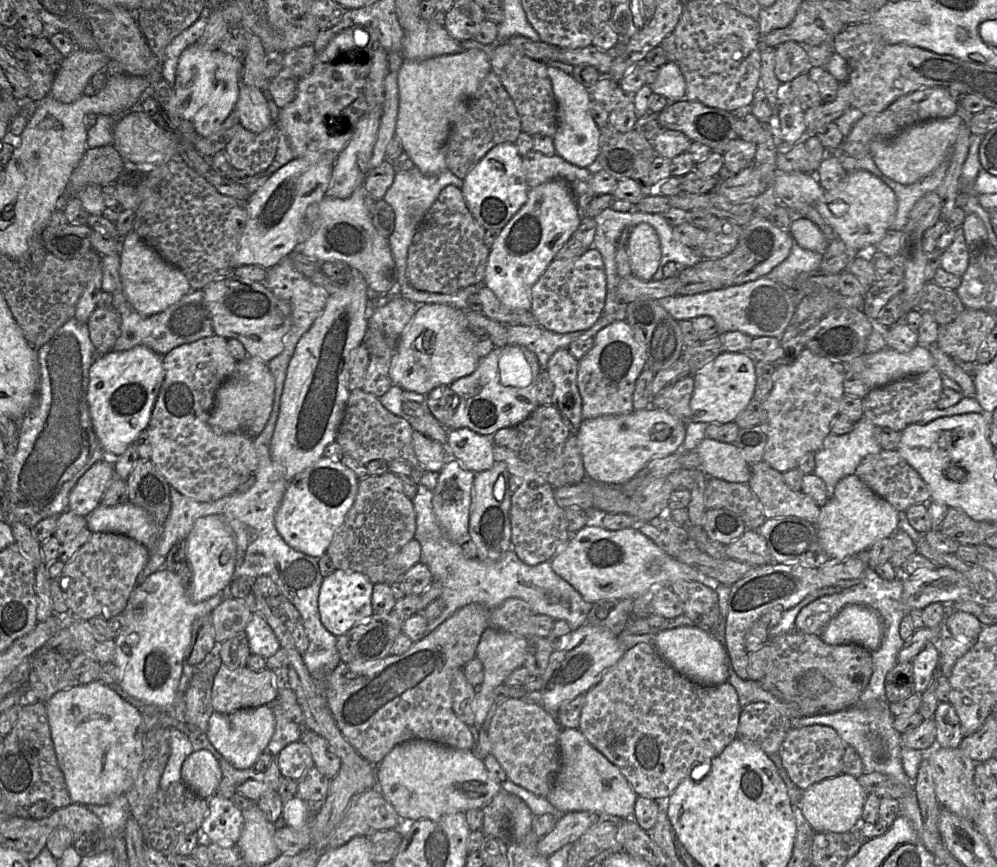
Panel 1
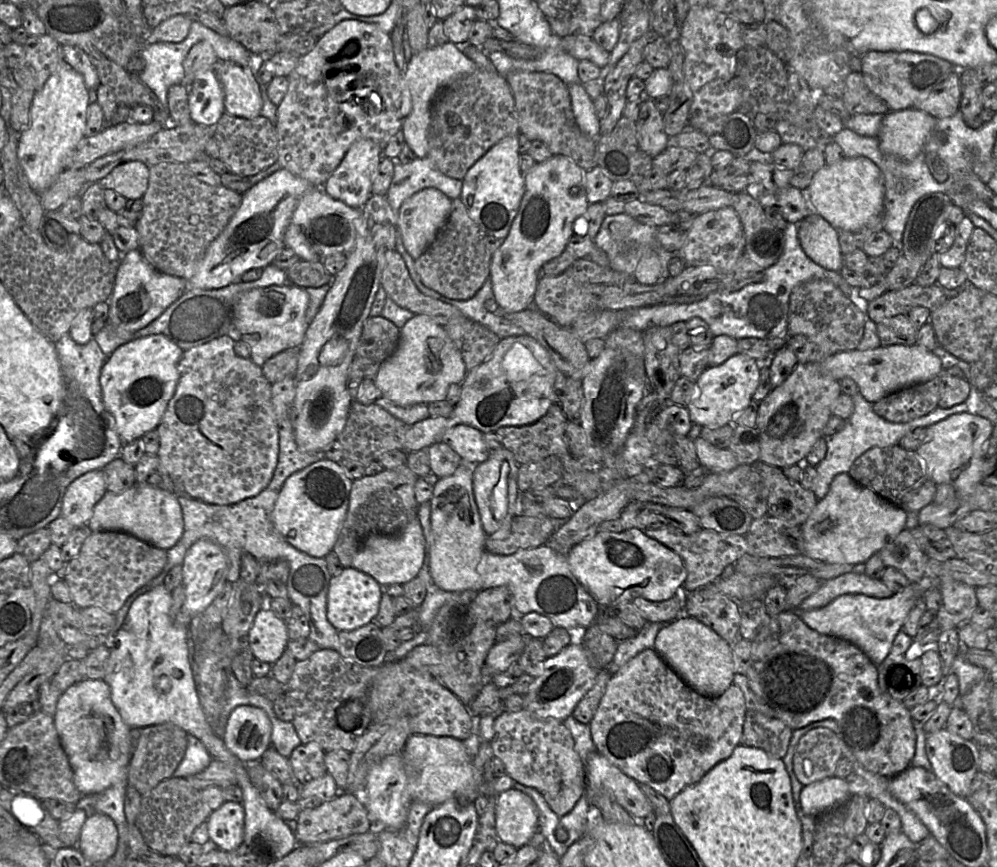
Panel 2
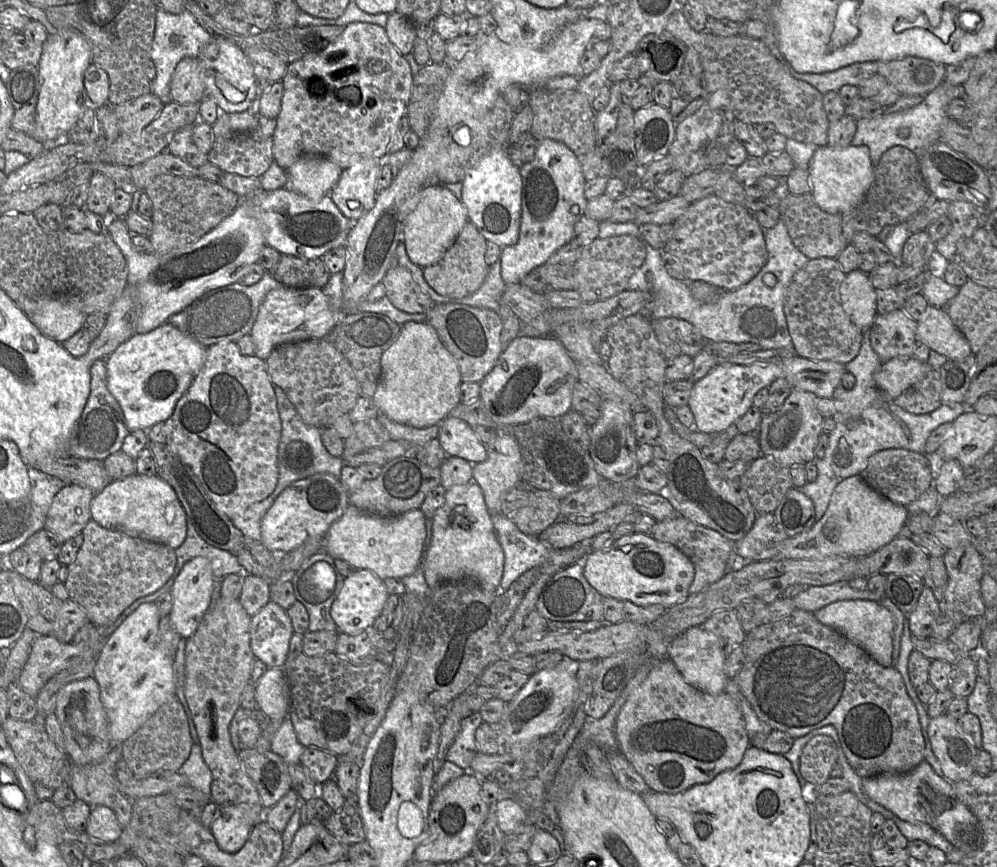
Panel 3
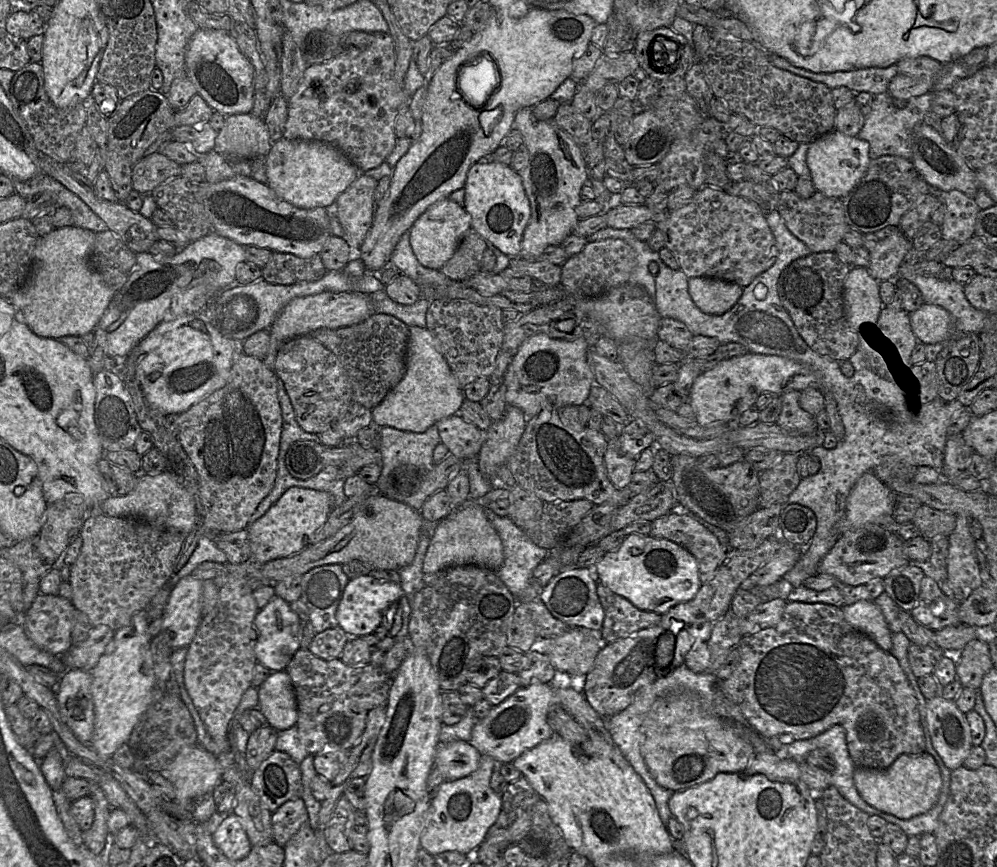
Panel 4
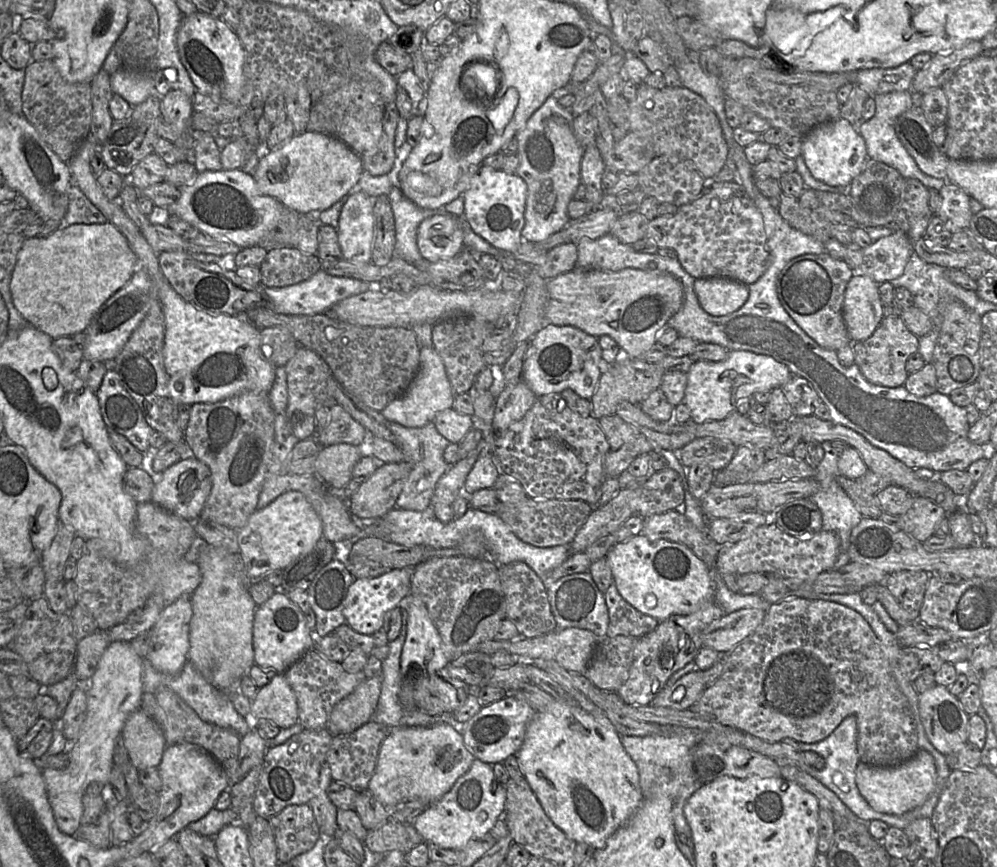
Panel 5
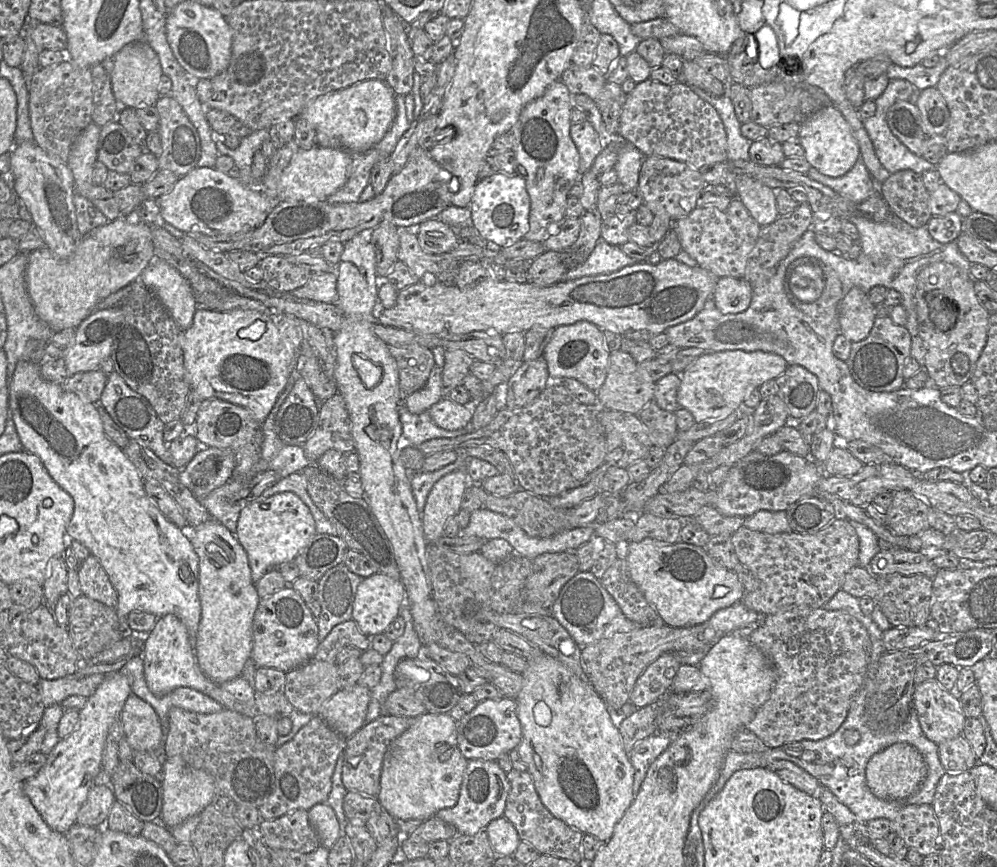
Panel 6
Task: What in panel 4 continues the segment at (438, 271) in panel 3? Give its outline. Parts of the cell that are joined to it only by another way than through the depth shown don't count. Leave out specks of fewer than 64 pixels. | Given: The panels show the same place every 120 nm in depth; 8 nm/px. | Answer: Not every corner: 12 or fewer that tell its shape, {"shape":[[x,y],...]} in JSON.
{"shape":[[470,228],[441,267],[453,281],[481,271],[487,241]]}

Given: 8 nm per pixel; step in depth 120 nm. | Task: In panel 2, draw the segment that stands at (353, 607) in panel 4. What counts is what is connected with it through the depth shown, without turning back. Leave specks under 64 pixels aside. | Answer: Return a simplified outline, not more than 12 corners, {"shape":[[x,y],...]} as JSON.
{"shape":[[344,568],[330,579],[327,619],[337,631],[374,620],[383,587]]}

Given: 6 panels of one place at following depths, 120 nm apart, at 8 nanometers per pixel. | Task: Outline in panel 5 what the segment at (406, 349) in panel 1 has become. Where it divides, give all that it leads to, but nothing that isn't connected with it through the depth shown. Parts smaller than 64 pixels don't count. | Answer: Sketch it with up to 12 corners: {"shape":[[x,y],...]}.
{"shape":[[434,347],[382,410],[389,422],[423,427],[452,408],[455,393]]}

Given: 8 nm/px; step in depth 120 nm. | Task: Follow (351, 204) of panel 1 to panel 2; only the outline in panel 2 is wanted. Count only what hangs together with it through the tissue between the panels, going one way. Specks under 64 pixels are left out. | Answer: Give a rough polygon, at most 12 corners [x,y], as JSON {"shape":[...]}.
{"shape":[[322,188],[303,195],[284,235],[305,261],[355,247],[361,209]]}

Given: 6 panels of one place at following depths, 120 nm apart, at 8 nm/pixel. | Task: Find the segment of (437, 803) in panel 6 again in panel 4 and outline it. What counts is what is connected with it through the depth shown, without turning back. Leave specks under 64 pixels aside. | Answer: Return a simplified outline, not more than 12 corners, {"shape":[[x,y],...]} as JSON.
{"shape":[[466,741],[440,744],[434,767],[444,781],[464,778],[481,754]]}

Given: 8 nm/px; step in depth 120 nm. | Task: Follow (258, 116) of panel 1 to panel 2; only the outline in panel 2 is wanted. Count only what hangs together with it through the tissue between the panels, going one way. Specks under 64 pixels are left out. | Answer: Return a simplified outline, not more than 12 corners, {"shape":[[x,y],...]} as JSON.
{"shape":[[217,60],[225,112],[247,119],[263,106],[254,64]]}

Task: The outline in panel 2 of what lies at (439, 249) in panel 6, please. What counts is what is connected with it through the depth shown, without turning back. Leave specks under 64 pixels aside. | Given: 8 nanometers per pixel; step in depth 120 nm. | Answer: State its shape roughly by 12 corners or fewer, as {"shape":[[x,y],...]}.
{"shape":[[424,188],[397,219],[413,259],[435,239],[452,199]]}

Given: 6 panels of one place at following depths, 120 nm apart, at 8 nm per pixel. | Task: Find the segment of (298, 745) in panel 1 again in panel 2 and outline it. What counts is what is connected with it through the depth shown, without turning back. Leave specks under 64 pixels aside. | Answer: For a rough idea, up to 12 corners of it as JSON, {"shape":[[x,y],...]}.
{"shape":[[301,743],[289,756],[297,784],[327,774],[325,752]]}

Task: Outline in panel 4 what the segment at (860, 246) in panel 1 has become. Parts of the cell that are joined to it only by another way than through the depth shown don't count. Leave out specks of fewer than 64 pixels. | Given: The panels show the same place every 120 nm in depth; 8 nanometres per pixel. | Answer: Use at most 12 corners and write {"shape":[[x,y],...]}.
{"shape":[[836,130],[809,143],[815,189],[842,199],[864,177],[869,143]]}

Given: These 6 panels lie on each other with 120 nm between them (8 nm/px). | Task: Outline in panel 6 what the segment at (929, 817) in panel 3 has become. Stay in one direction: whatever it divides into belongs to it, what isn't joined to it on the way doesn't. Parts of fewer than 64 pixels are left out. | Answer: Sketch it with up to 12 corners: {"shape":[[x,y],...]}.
{"shape":[[908,743],[876,753],[866,782],[882,800],[912,794],[927,776]]}

